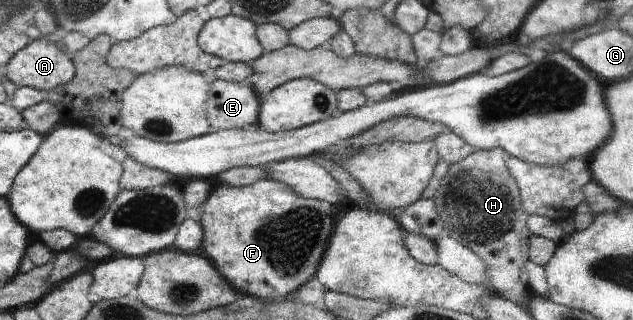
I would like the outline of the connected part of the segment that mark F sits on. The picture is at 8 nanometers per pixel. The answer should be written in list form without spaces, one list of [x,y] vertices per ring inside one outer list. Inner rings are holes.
[[[268,178],[256,179],[251,185],[233,187],[217,184],[204,202],[204,250],[202,254],[212,260],[216,270],[228,280],[238,294],[250,294],[262,300],[284,298],[296,292],[307,280],[315,276],[326,244],[332,234],[334,218],[332,206],[321,200],[300,198],[290,187]]]

